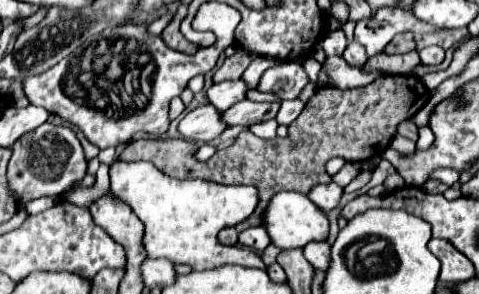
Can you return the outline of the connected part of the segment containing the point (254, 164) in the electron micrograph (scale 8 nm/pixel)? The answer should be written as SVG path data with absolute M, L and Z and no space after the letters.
M382 75L362 89L334 89L322 87L306 103L300 117L290 123L290 137L274 141L262 141L248 129L238 135L234 145L216 151L208 161L196 161L196 145L180 139L140 139L126 145L126 161L150 161L158 169L176 179L204 179L222 185L254 185L260 193L260 203L250 219L223 229L218 234L222 245L236 245L243 230L262 225L266 203L280 191L296 191L308 195L318 183L330 183L324 165L328 159L342 157L350 163L360 163L382 155L396 133L400 121L416 115L428 101L430 91L416 77L406 75Z

